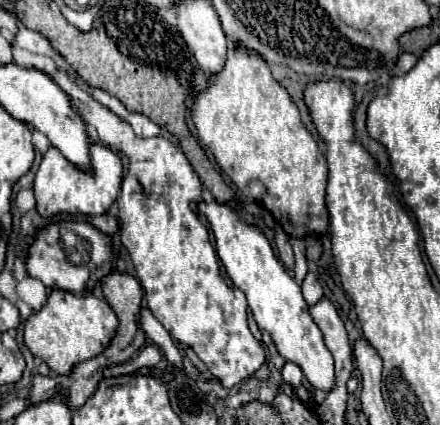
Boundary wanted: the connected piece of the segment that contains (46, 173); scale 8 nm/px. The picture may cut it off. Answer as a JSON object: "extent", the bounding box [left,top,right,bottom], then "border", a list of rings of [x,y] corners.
{"extent":[34,143,122,219],"border":[[[100,143],[92,145],[90,151],[92,157],[92,175],[72,167],[72,163],[68,163],[64,159],[64,155],[60,155],[60,151],[56,151],[54,147],[48,149],[48,153],[44,155],[40,169],[34,177],[34,195],[36,195],[36,211],[40,213],[40,217],[50,219],[54,215],[104,215],[108,213],[108,209],[112,207],[112,203],[116,201],[118,193],[120,193],[120,183],[122,183],[122,163],[120,163],[120,155],[114,153],[108,147],[102,147]]]}

